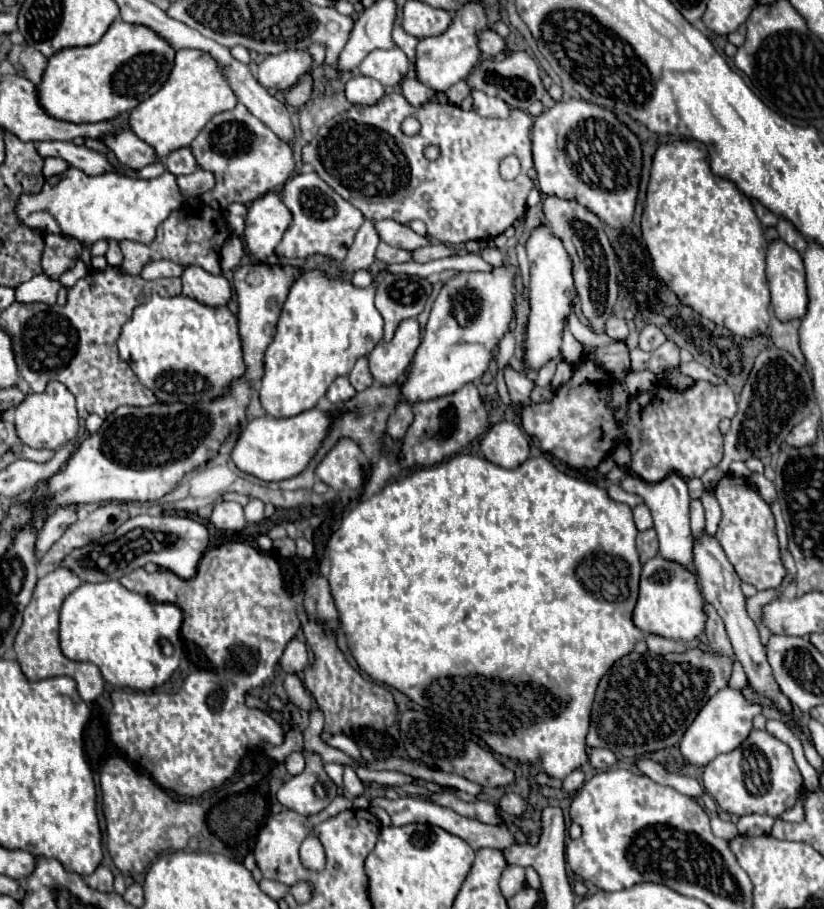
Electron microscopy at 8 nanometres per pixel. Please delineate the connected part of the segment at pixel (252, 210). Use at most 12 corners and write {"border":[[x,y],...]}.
{"border":[[279,192],[247,210],[243,250],[253,260],[275,252],[291,212]]}

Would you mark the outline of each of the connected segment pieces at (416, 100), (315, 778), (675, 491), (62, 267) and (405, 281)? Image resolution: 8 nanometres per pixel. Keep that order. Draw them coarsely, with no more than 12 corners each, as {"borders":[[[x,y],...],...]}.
{"borders":[[[413,74],[401,82],[403,96],[419,106],[437,96]],[[303,750],[305,770],[289,778],[277,800],[303,816],[337,796],[319,754]],[[621,480],[651,510],[659,554],[691,570],[687,482]],[[45,236],[43,274],[57,280],[75,266],[75,240]],[[387,276],[375,294],[389,342],[401,320],[417,318],[431,284]]]}

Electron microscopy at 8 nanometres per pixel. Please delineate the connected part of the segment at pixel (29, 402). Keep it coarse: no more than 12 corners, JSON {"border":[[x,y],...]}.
{"border":[[49,382],[15,408],[19,438],[59,448],[79,432],[75,396]]}

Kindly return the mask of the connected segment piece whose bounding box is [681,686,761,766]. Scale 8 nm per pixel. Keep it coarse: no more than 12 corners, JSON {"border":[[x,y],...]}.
{"border":[[725,686],[681,738],[683,760],[707,766],[753,730],[761,704]]}

